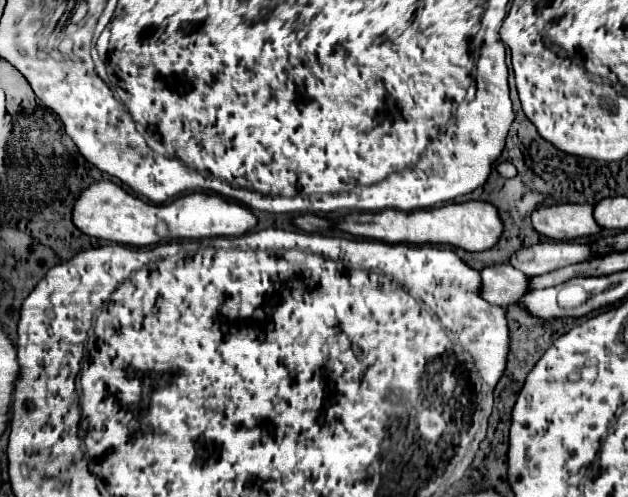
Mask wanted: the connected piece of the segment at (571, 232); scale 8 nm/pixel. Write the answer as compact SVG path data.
M593 204L539 206L533 210L533 226L551 240L589 238L603 230L593 218L593 208Z

